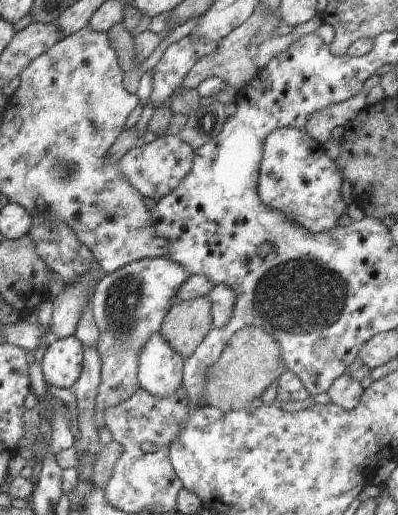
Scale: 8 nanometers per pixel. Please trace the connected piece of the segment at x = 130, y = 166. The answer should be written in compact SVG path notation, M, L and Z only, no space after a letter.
M166 134L125 152L117 162L117 169L128 184L152 204L172 192L190 172L194 153L195 150L179 136Z

